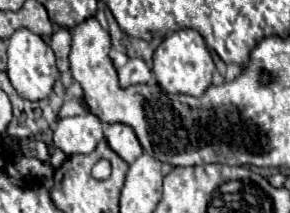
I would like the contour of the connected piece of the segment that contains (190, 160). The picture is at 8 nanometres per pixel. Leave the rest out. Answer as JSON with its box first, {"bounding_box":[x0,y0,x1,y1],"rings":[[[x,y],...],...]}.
{"bounding_box":[70,18,214,166],"rings":[[[90,18],[74,28],[70,72],[74,80],[82,86],[82,92],[84,92],[82,102],[86,104],[88,112],[98,116],[98,120],[104,124],[114,124],[114,122],[128,124],[136,132],[144,152],[154,156],[160,162],[166,162],[172,166],[196,166],[196,164],[214,162],[214,152],[206,152],[206,148],[198,148],[198,146],[186,148],[186,152],[184,150],[182,152],[158,152],[158,144],[154,144],[154,136],[150,136],[150,120],[146,120],[146,116],[150,116],[150,100],[154,100],[154,86],[138,84],[138,86],[122,88],[118,84],[118,74],[108,52],[110,52],[110,36],[106,30],[102,30],[96,18]]]}

